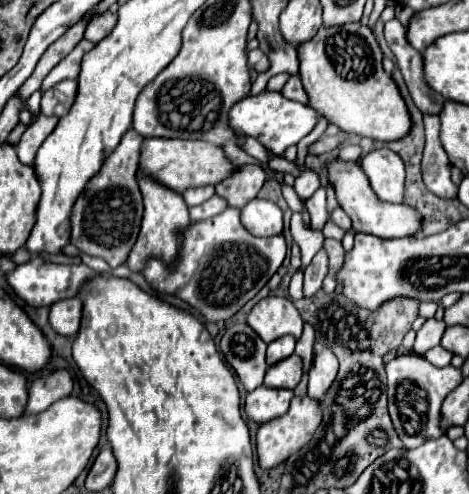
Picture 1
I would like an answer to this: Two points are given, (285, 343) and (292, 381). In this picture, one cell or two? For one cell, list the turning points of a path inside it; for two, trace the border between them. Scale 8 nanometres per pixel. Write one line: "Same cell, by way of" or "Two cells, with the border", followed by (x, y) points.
Two cells, with the border (268, 366), (274, 366), (277, 362), (294, 354)

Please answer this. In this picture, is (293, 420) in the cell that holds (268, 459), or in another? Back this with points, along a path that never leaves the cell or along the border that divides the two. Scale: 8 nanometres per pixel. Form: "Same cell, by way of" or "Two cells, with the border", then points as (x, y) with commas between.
Same cell, by way of (291, 443)

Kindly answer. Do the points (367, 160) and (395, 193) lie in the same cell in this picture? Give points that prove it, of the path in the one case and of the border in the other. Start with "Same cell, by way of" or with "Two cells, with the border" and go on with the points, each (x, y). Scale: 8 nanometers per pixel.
Same cell, by way of (387, 175)

